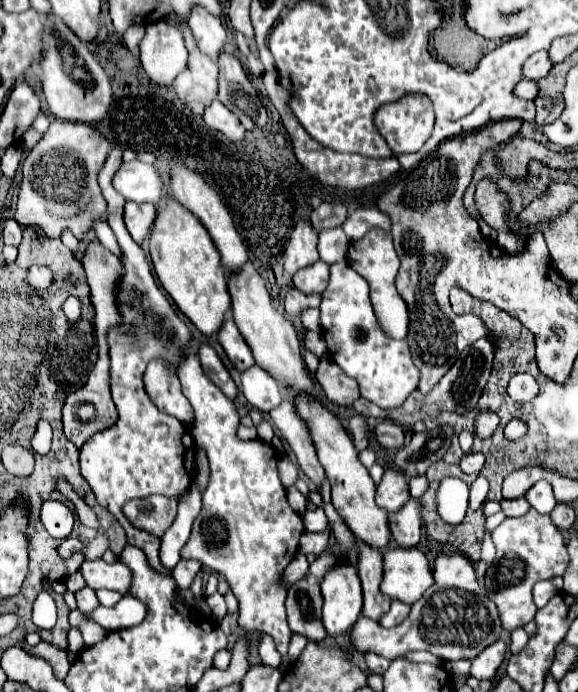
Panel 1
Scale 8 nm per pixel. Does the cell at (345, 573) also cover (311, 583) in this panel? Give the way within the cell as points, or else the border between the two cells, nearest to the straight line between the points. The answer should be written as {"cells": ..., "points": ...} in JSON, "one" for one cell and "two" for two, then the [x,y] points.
{"cells":"two","points":[[322,622],[322,605],[324,600],[322,599],[321,582],[327,575],[327,572],[330,572],[330,569],[333,569],[339,560]]}

